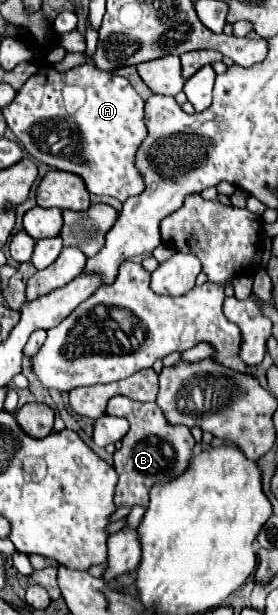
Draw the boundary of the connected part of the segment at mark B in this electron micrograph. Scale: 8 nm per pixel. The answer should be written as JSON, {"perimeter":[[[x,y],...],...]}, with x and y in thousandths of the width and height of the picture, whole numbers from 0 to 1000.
{"perimeter":[[[410,644],[388,654],[381,673],[396,676],[439,676],[468,686],[460,706],[439,712],[432,728],[410,735],[410,764],[424,771],[417,803],[410,803],[410,823],[532,823],[532,800],[554,787],[590,787],[604,780],[626,780],[655,774],[691,748],[691,728],[698,728],[698,709],[683,706],[683,696],[647,689],[612,689],[576,663],[540,654],[489,654],[453,644]]]}

